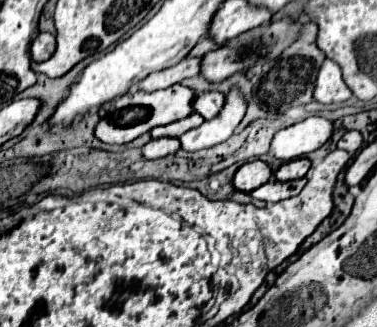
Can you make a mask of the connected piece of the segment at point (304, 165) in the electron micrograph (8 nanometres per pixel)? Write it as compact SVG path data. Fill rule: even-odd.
M295 159L295 161L283 163L283 165L273 173L273 177L275 177L277 181L299 179L299 177L305 177L305 173L309 171L309 167L311 167L311 161L309 161L309 159Z

